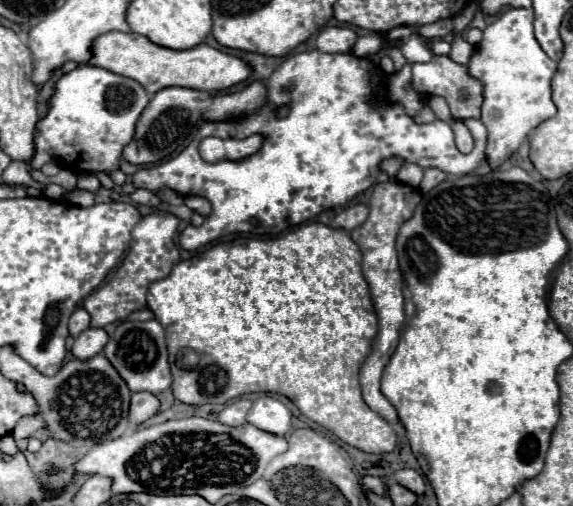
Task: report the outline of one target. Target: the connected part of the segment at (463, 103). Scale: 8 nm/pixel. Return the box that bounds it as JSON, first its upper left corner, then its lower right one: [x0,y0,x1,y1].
[412,55,484,119]

